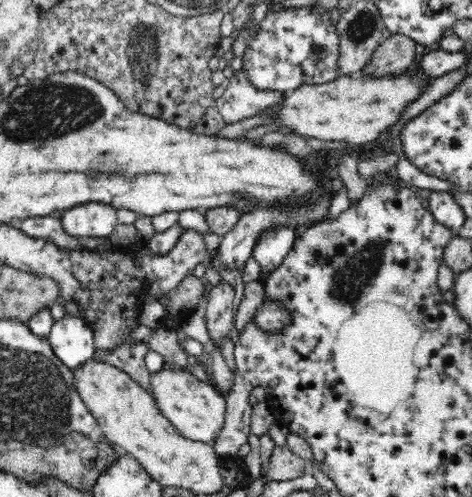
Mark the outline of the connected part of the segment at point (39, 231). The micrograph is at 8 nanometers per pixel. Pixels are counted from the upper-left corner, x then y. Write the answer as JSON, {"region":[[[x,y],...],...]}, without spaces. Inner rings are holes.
{"region":[[[51,215],[26,218],[16,225],[28,236],[51,240],[60,250],[76,250],[79,246],[76,237],[66,234],[59,219]]]}

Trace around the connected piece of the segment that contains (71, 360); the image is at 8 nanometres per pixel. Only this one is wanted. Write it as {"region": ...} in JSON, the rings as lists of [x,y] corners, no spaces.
{"region":[[[70,311],[54,322],[48,341],[54,354],[71,370],[93,358],[95,353],[93,328]]]}

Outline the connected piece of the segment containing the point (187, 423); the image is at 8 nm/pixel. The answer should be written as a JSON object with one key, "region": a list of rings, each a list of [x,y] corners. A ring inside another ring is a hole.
{"region":[[[160,369],[151,373],[150,385],[157,408],[185,438],[212,444],[222,431],[227,412],[221,392],[208,383],[199,381],[189,371]]]}

